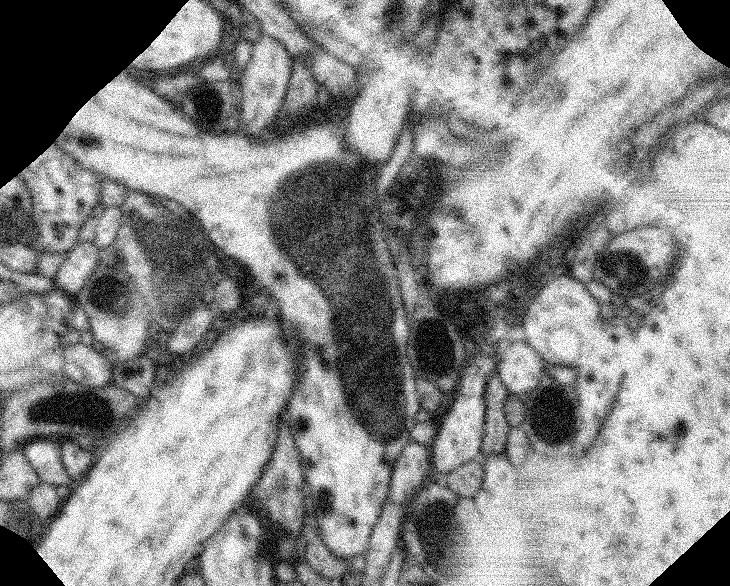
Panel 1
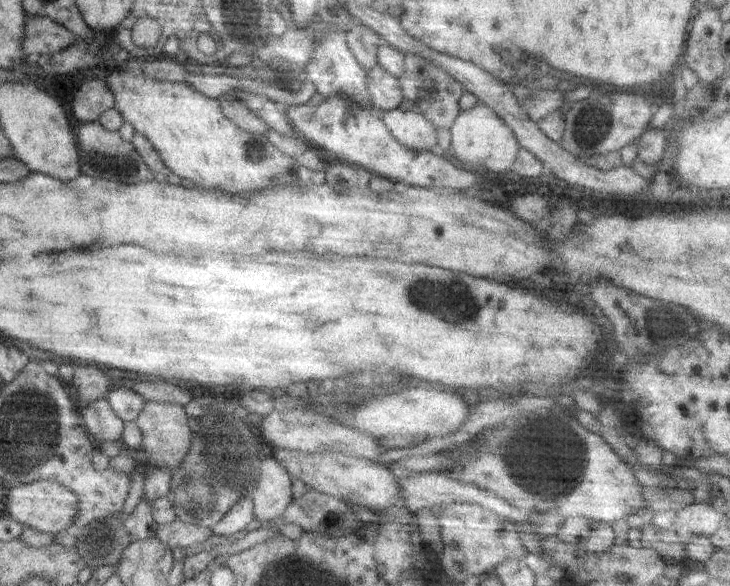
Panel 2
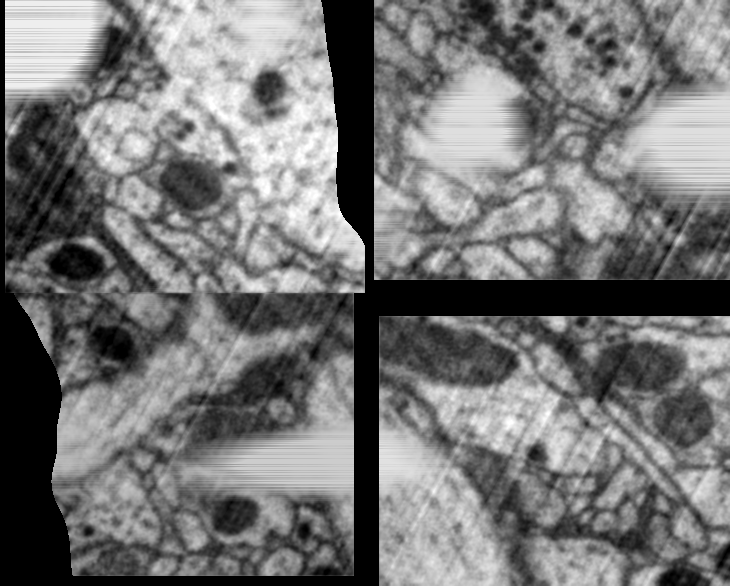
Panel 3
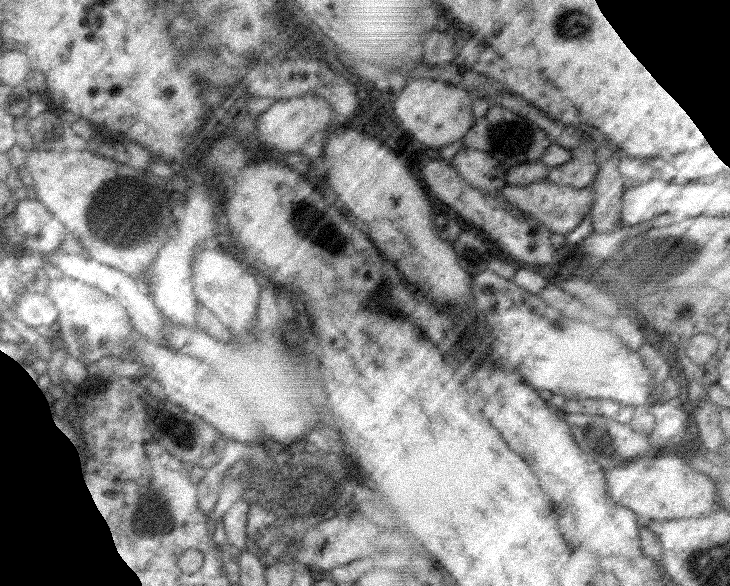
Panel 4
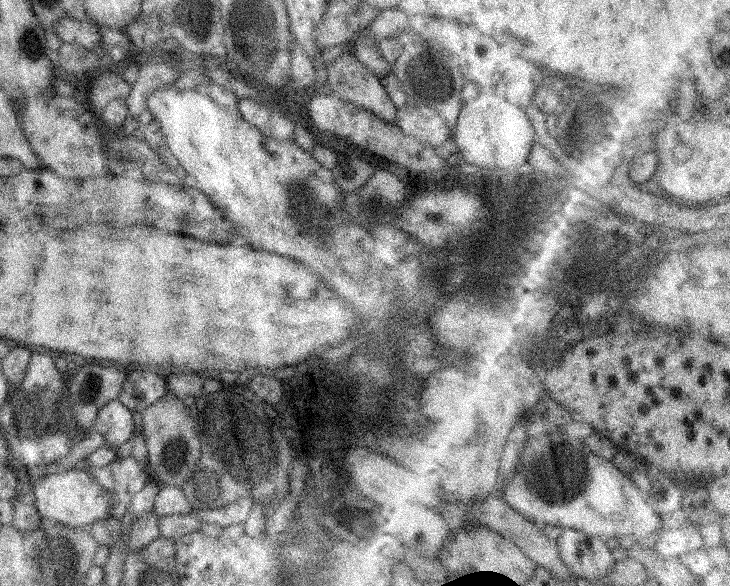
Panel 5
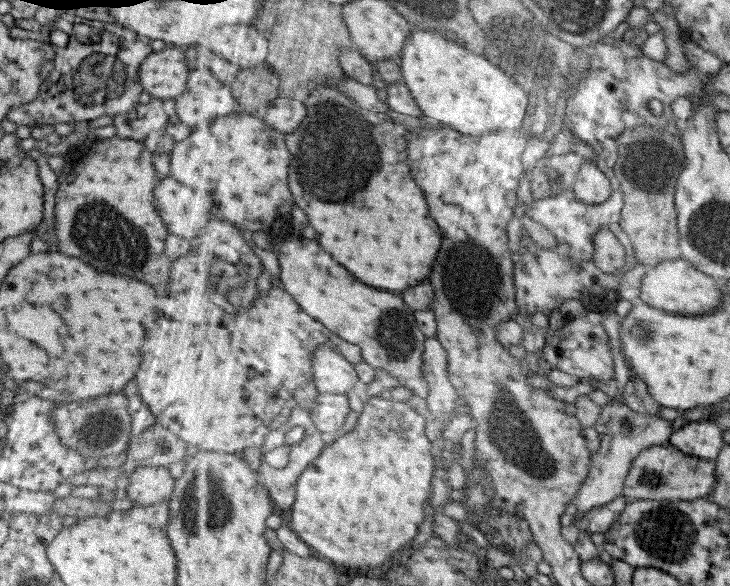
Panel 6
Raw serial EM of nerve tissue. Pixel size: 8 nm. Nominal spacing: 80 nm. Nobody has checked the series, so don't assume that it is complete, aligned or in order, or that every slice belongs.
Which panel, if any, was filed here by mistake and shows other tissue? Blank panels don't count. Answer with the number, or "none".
6

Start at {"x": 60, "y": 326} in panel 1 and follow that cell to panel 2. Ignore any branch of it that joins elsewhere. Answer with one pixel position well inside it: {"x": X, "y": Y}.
{"x": 46, "y": 506}

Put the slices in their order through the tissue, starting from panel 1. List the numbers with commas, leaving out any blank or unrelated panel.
1, 3, 5, 4, 2

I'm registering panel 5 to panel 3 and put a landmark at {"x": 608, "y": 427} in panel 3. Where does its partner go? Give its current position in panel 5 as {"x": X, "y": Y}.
{"x": 205, "y": 89}

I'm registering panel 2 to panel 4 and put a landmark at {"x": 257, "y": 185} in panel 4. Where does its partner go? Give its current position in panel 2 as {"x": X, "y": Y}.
{"x": 512, "y": 331}

